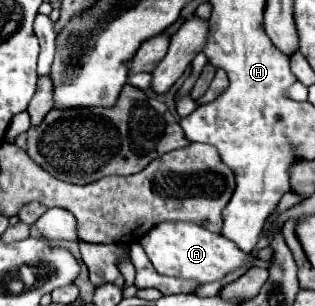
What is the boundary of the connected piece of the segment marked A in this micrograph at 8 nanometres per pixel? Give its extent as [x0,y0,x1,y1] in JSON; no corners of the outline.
[139,221,265,283]

